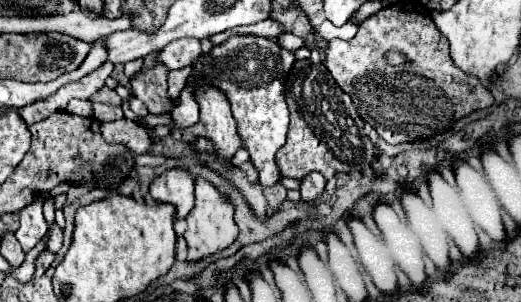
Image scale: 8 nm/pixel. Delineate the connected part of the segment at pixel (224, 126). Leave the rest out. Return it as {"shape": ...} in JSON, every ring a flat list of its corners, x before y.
{"shape":[[198,84,198,88,195,92,195,99,200,104,200,122,196,126,190,126,190,128,176,128,174,120,172,120,172,112,164,112,162,116,154,116,154,114,148,114,140,124,146,128,146,126,160,126,160,124,166,124,172,128,172,136,176,140,184,140,184,142,192,142,196,136,206,136,210,138,216,148,218,148,218,158,226,158,230,160,234,156,234,152,240,148,240,142,238,140,238,124,234,124,234,116,230,112,230,100,226,100,222,96,222,92,218,92,218,88,210,88,208,84]]}

